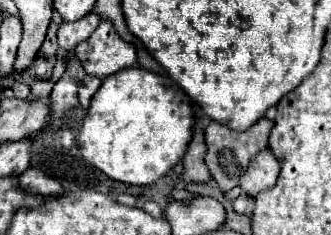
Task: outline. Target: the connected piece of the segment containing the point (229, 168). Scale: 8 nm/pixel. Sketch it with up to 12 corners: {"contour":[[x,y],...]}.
{"contour":[[210,121],[206,165],[222,191],[268,147],[272,121],[244,133]]}

